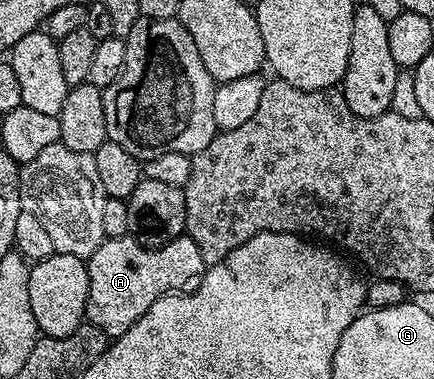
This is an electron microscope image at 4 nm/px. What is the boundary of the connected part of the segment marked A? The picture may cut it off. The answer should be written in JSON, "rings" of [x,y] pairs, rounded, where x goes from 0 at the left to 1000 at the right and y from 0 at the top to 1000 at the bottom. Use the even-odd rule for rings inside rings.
{"rings":[[[426,617],[385,631],[366,654],[334,654],[306,633],[306,620],[265,623],[237,633],[235,646],[203,681],[203,797],[198,844],[249,892],[288,881],[371,781],[426,763],[429,747],[468,726],[470,699],[452,639]]]}

